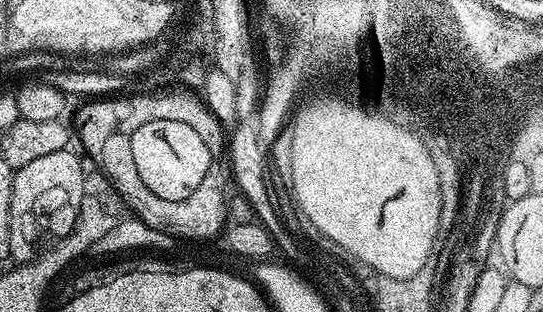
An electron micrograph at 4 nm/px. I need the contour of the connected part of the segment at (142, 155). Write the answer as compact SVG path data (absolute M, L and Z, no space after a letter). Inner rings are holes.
M154 120L137 129L130 139L136 172L140 172L140 180L144 180L147 190L161 201L183 202L190 198L211 169L204 140L200 140L195 129L179 121Z

